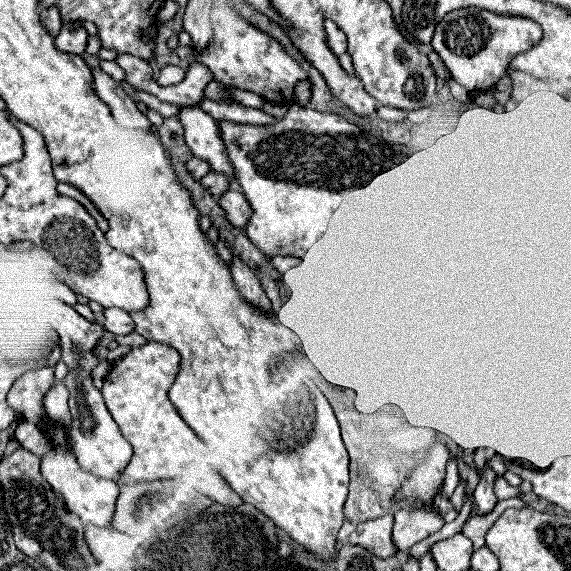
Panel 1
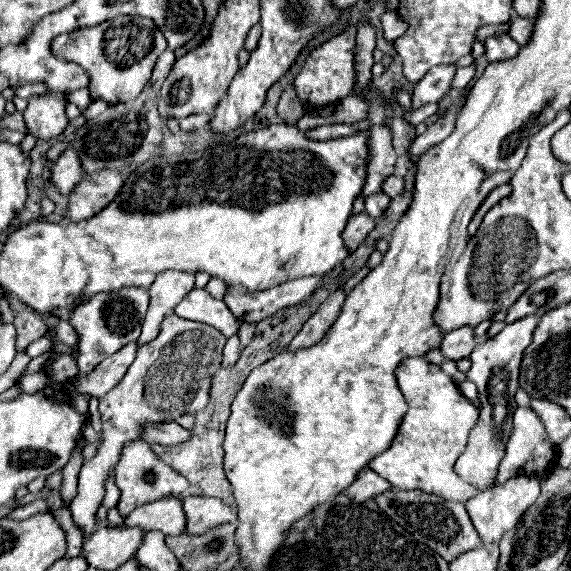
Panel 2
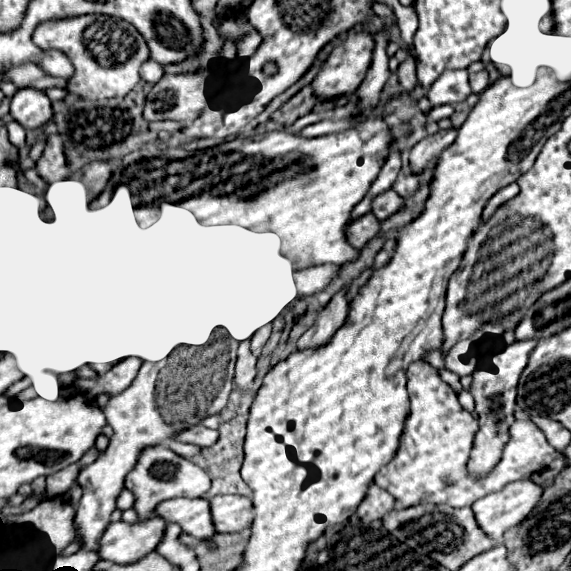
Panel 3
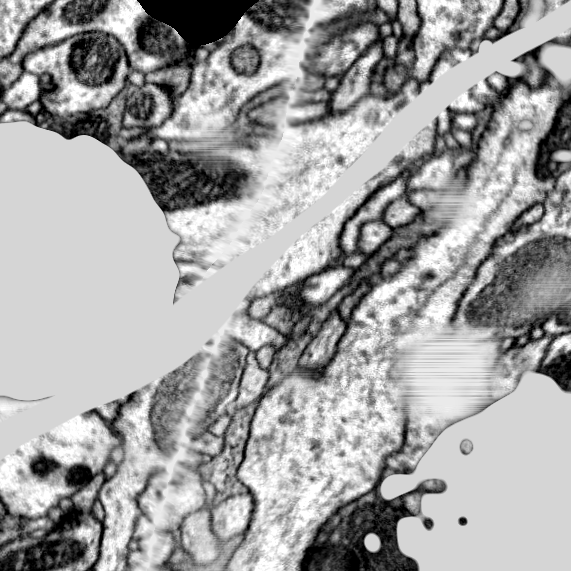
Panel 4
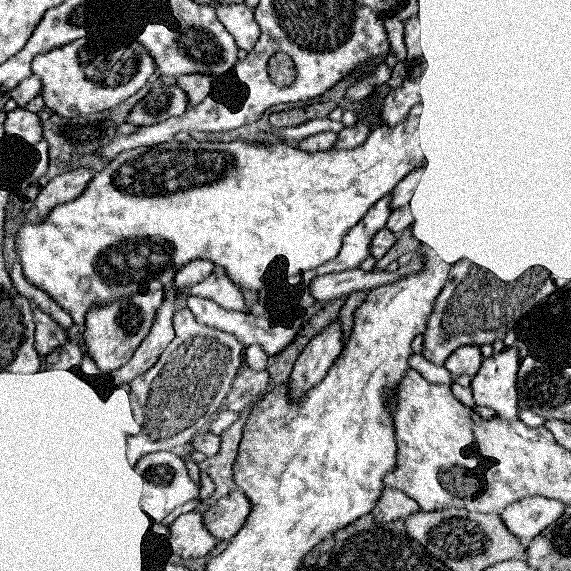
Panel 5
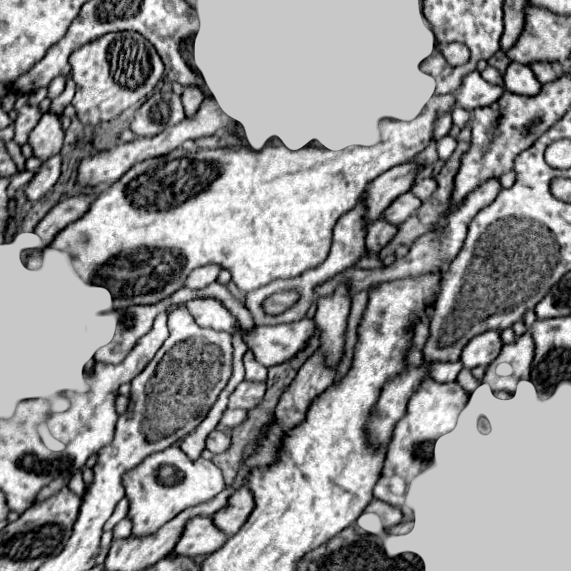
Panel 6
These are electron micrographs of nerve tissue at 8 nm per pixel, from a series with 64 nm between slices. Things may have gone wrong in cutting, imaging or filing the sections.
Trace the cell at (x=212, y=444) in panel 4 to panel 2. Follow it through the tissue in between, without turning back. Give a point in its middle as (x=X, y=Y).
(x=169, y=434)

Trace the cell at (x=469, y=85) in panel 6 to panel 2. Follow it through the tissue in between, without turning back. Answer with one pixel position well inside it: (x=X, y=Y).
(x=435, y=86)

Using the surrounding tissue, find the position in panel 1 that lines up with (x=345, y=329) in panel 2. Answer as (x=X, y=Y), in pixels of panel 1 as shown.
(x=226, y=313)

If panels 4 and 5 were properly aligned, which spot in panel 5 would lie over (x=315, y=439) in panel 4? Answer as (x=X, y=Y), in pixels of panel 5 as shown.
(x=305, y=446)

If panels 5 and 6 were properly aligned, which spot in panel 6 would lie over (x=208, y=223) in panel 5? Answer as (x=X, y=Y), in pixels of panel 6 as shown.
(x=210, y=234)

